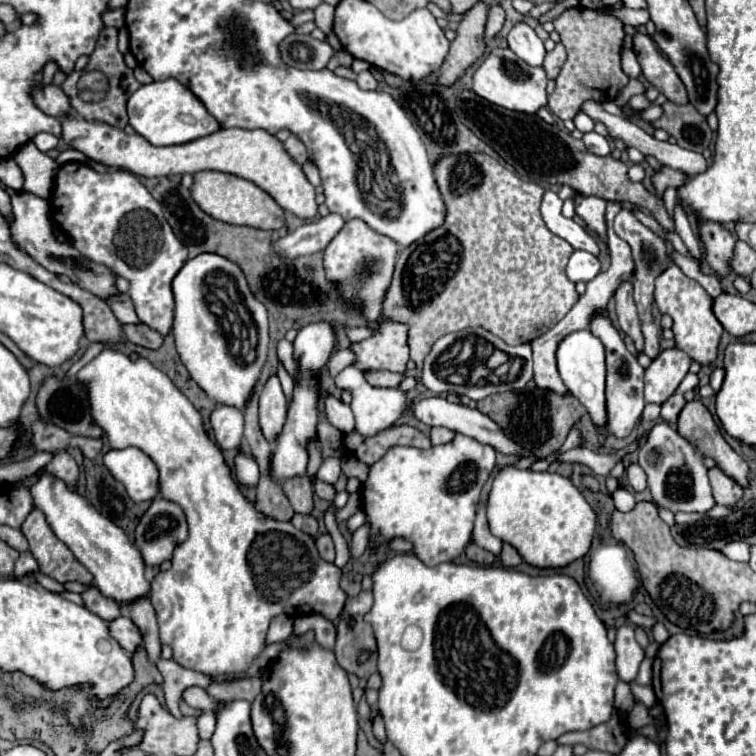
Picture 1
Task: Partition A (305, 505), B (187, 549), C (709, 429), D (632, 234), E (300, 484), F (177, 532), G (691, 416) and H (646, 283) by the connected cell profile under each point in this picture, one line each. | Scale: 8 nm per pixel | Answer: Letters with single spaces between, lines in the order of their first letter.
A E
B
C G
D H
F

